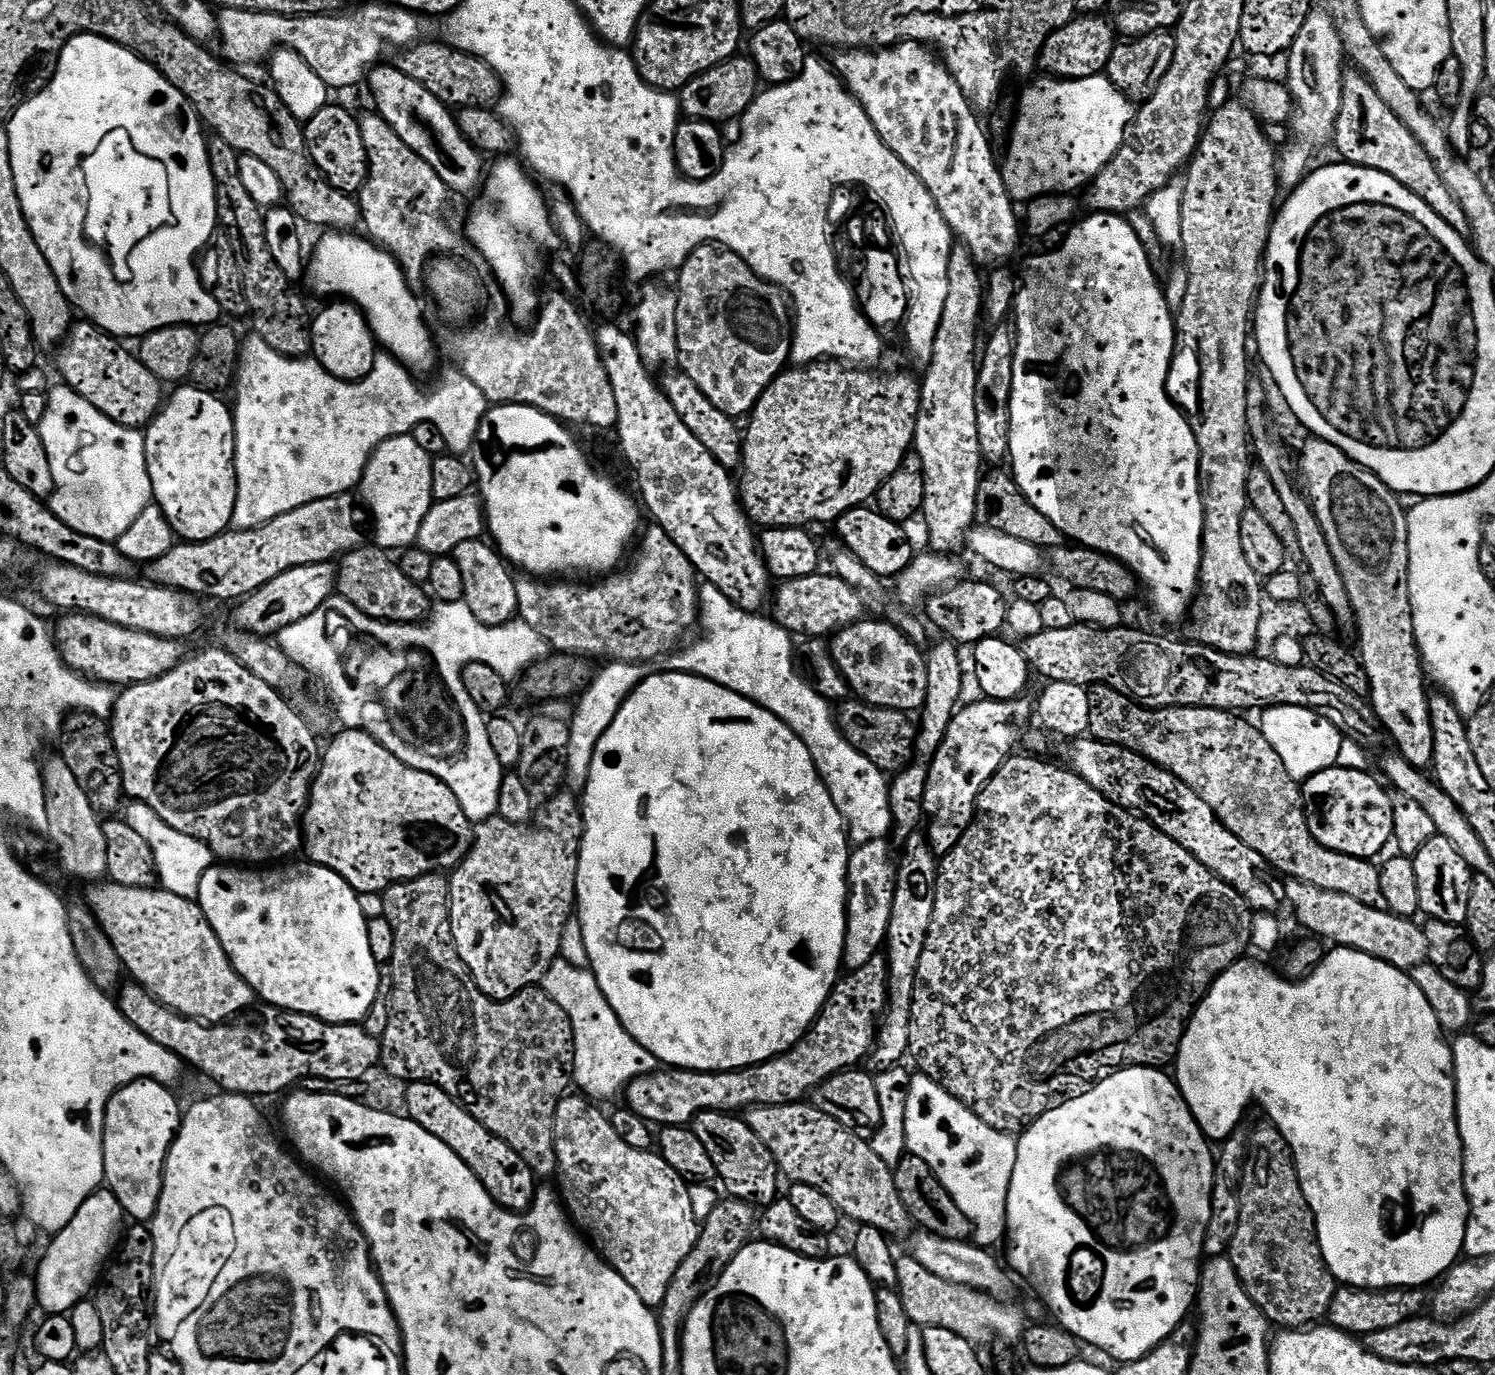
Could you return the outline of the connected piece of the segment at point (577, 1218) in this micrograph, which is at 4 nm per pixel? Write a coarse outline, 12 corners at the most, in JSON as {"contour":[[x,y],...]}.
{"contour":[[565,1095],[554,1142],[575,1227],[656,1310],[694,1250],[689,1181]]}

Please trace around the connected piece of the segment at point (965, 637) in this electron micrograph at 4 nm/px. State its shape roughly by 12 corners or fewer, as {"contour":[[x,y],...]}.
{"contour":[[961,579],[926,601],[929,622],[960,646],[1003,633],[1009,601]]}

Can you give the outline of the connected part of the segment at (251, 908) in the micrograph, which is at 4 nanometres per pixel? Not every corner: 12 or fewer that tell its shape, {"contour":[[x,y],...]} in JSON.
{"contour":[[213,866],[198,903],[265,1005],[360,1024],[381,995],[334,870]]}

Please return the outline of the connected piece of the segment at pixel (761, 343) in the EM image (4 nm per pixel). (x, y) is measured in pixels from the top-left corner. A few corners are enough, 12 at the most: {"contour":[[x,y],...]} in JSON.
{"contour":[[719,244],[678,270],[678,364],[747,417],[792,355],[783,292]]}

